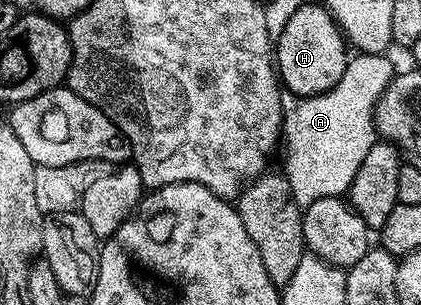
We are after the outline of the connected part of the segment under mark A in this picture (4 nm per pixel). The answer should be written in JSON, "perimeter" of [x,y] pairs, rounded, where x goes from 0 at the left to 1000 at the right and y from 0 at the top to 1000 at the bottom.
{"perimeter":[[[846,174],[829,190],[812,239],[812,266],[765,311],[705,318],[691,305],[675,311],[675,426],[670,443],[694,443],[694,469],[879,469],[898,462],[893,426],[893,344],[907,305],[929,279],[936,256],[931,207],[919,177],[867,180]]]}

